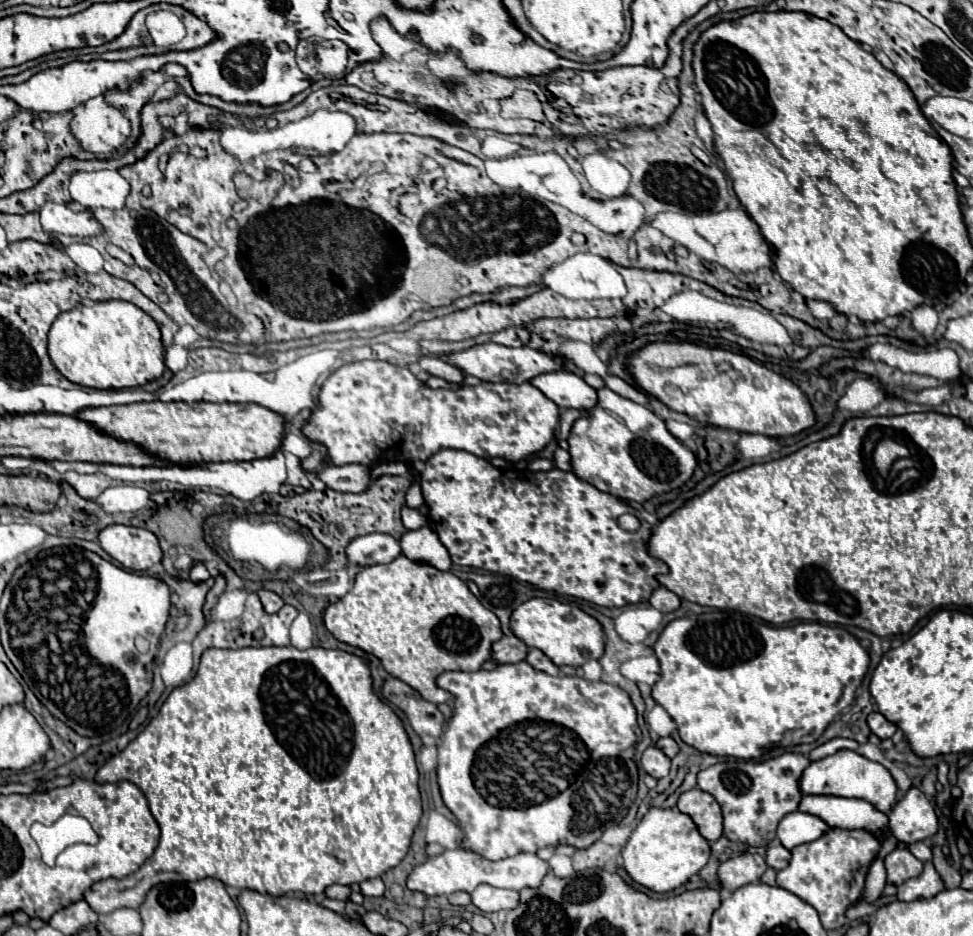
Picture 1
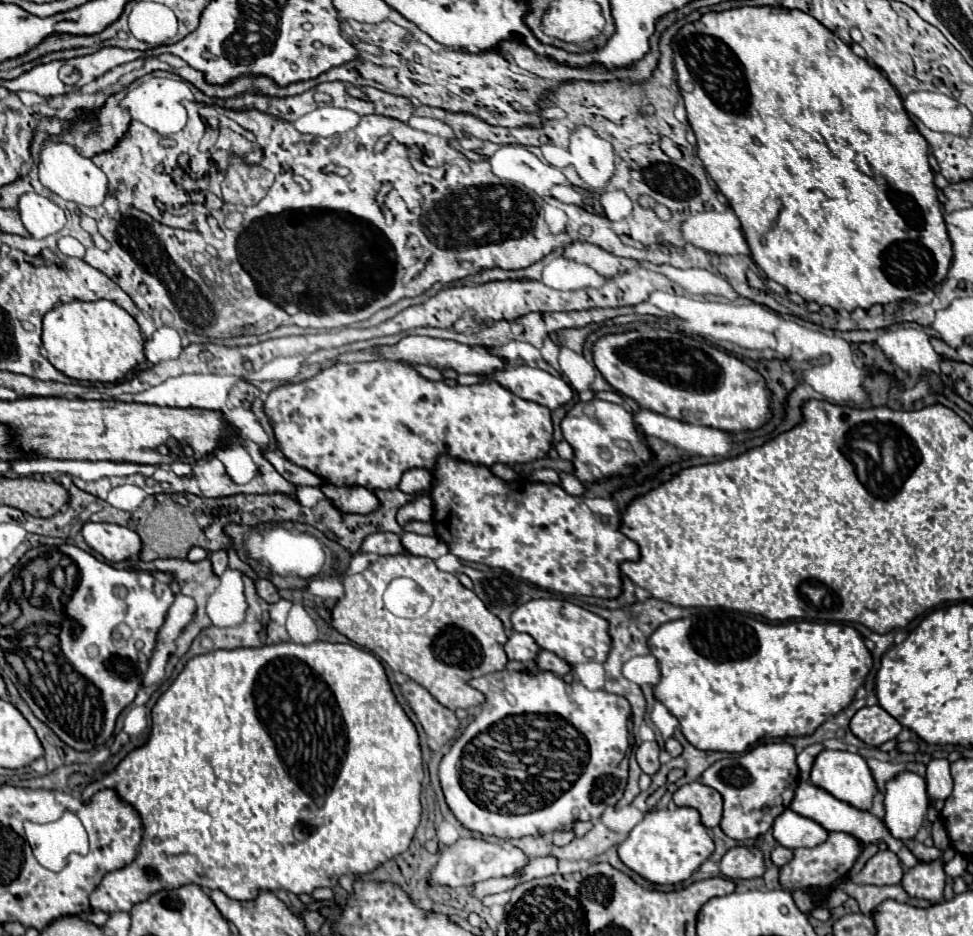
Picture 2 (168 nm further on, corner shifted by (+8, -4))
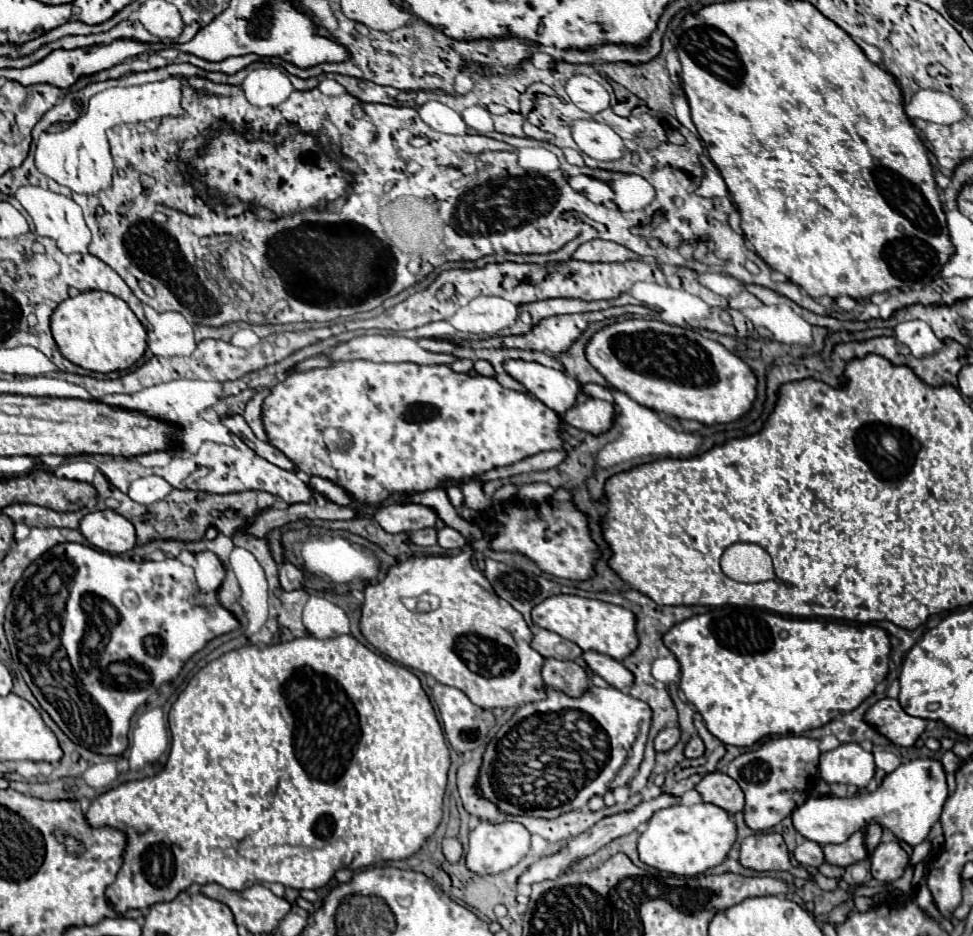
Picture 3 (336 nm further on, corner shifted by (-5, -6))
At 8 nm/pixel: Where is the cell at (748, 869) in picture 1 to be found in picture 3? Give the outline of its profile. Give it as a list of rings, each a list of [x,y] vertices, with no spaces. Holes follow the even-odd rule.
[[[755,833],[745,837],[739,861],[755,871],[789,871],[789,853],[779,833]]]

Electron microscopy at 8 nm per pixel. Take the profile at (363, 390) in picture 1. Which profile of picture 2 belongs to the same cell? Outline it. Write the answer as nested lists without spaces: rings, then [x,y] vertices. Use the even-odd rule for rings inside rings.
[[[372,361],[372,363],[336,363],[328,369],[324,369],[320,375],[302,381],[302,383],[290,383],[290,385],[282,385],[276,387],[268,399],[264,401],[264,411],[266,415],[274,421],[274,435],[278,439],[278,447],[284,453],[284,457],[288,461],[292,461],[294,465],[300,465],[316,475],[320,475],[322,479],[326,479],[332,485],[360,485],[366,487],[370,491],[374,489],[396,489],[402,473],[406,469],[412,467],[420,467],[420,469],[432,469],[434,461],[438,455],[452,455],[470,463],[480,463],[480,465],[494,465],[494,463],[504,463],[504,465],[516,465],[516,463],[530,463],[534,459],[544,457],[550,447],[552,447],[552,421],[550,421],[550,409],[546,409],[544,405],[538,405],[534,401],[526,401],[520,399],[518,395],[514,395],[510,389],[506,389],[504,385],[500,385],[494,379],[470,385],[470,387],[462,387],[462,385],[446,385],[444,381],[428,381],[422,379],[412,367],[400,365],[396,361]]]

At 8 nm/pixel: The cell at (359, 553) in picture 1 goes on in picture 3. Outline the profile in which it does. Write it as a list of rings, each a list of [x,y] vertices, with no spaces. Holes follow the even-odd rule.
[[[425,527],[421,531],[411,533],[411,543],[427,547],[427,545],[437,545],[437,529],[435,527]]]

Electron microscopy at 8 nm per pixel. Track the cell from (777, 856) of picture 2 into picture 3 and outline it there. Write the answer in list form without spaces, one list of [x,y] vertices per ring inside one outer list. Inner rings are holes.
[[[803,841],[801,845],[797,845],[795,849],[795,859],[801,865],[809,865],[809,867],[821,867],[825,863],[825,855],[819,843],[815,841]]]

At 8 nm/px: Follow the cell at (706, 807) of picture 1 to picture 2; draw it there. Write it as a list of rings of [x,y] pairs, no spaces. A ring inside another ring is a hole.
[[[694,781],[680,787],[674,793],[674,803],[678,807],[692,807],[700,813],[700,821],[706,829],[714,829],[722,819],[722,797],[718,791]]]

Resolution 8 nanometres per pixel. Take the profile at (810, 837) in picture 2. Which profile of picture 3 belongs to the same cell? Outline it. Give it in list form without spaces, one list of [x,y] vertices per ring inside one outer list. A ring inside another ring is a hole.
[[[931,757],[913,759],[887,773],[875,791],[855,793],[851,797],[811,795],[801,807],[793,811],[793,825],[805,839],[817,841],[819,845],[829,845],[845,843],[855,831],[863,831],[867,825],[877,823],[891,829],[895,839],[903,839],[907,845],[915,847],[927,839],[931,827],[939,821],[947,797],[949,791],[941,761]]]

